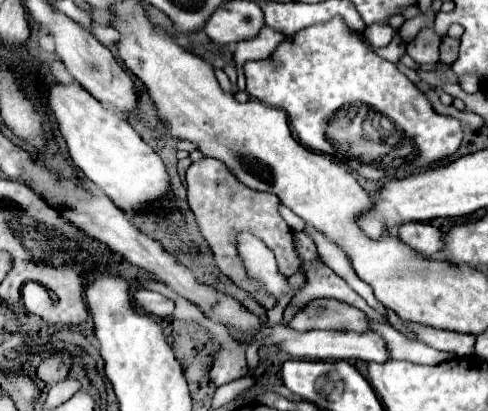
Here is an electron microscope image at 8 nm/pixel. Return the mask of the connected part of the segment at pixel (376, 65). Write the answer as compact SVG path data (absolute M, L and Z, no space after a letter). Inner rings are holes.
M340 16L286 36L268 58L246 62L244 76L246 92L264 104L284 110L304 146L332 156L368 180L404 178L404 174L426 170L436 160L454 154L462 142L460 120L438 114L428 96L396 64L380 58L362 42ZM364 118L376 118L376 140L364 134Z

